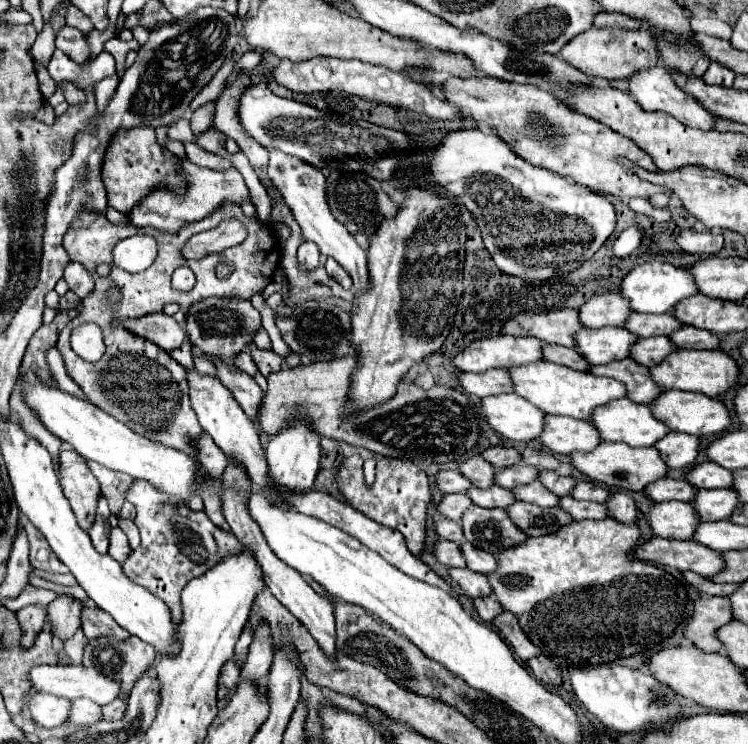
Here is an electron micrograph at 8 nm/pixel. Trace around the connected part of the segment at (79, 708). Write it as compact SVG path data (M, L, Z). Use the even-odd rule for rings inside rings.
M76 699L72 703L72 709L70 709L70 723L72 725L78 725L78 727L86 727L86 725L94 725L96 721L100 721L102 713L102 707L96 705L94 701L88 701L88 699Z

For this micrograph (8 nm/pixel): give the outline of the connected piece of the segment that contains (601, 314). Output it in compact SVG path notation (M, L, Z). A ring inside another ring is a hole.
M606 293L606 295L596 295L588 299L578 309L578 313L580 313L580 321L584 327L600 329L606 325L622 327L632 311L624 297L620 297L618 293Z

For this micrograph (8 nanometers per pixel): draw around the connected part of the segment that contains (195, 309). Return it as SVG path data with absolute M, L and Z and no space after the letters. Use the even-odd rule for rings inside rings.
M208 297L204 301L192 303L190 321L186 321L188 341L206 355L212 353L218 357L238 355L252 341L256 329L260 329L260 313L250 301L240 297Z

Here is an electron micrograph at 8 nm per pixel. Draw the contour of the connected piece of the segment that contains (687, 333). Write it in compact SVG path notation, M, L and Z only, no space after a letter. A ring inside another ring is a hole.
M680 327L676 333L670 333L670 343L676 345L676 349L716 349L718 335L696 327Z

